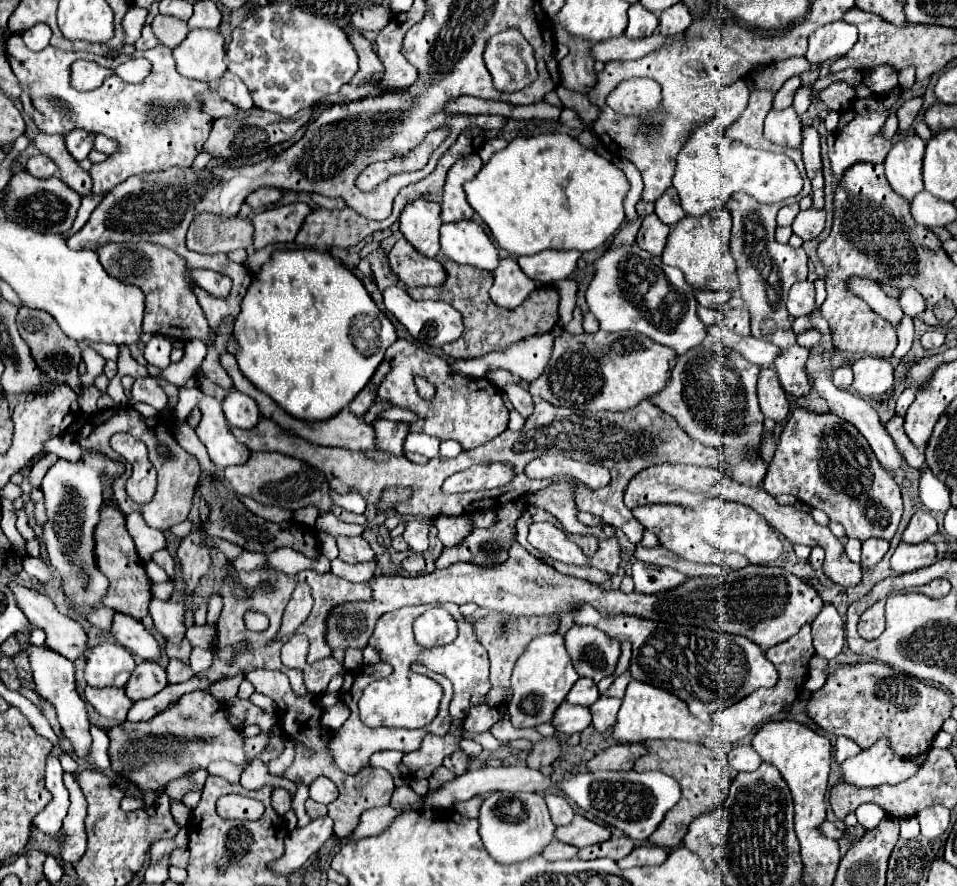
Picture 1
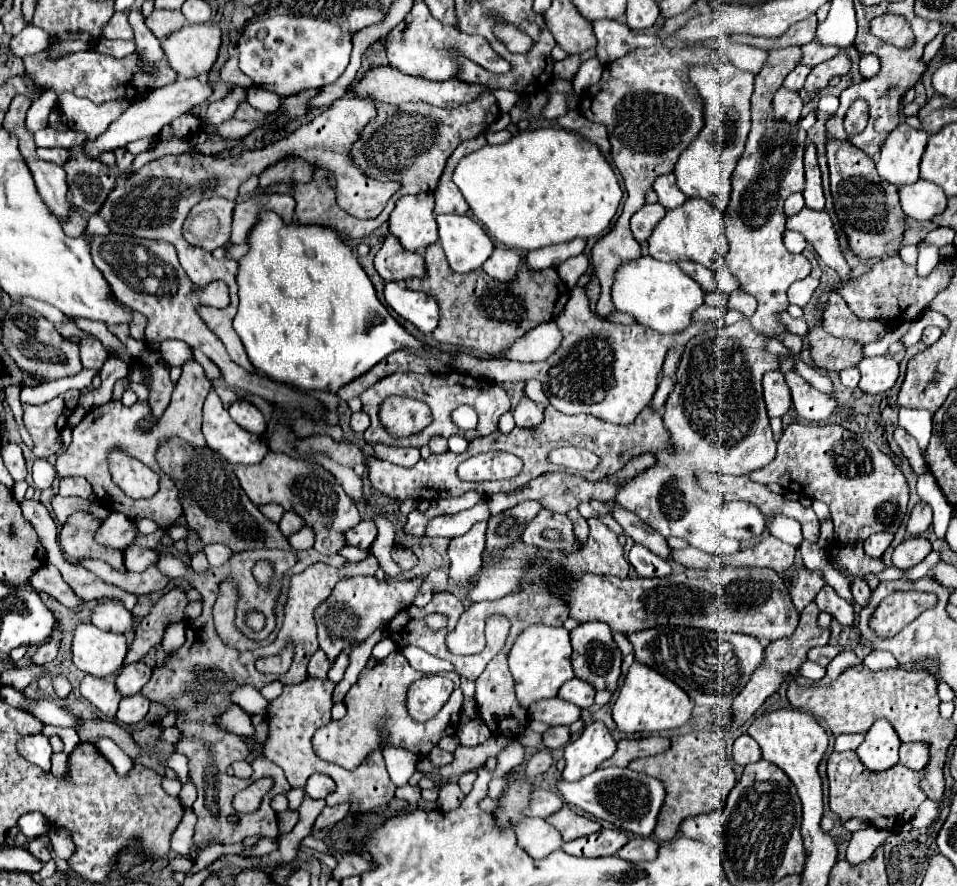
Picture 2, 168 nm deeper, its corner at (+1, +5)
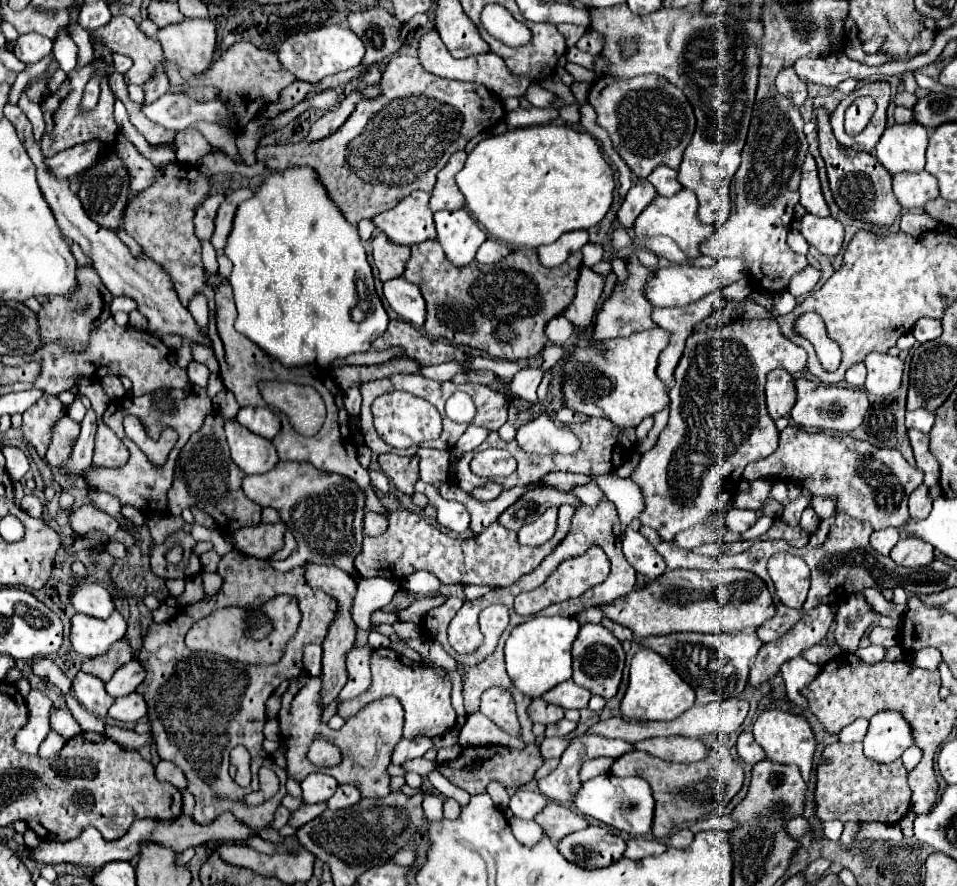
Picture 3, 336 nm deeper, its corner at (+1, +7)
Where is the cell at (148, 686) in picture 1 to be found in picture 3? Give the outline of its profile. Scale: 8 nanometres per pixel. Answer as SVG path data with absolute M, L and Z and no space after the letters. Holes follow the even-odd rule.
M137 659L125 663L115 671L111 681L105 683L105 691L111 697L125 697L135 691L135 687L145 679L145 669L141 669L141 663Z

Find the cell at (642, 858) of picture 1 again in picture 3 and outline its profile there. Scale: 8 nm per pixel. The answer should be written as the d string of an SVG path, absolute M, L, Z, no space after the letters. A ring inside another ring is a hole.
M631 837L627 839L627 851L625 851L625 857L627 859L643 859L643 857L649 857L649 855L661 855L665 853L665 845L657 839L645 839L645 837Z

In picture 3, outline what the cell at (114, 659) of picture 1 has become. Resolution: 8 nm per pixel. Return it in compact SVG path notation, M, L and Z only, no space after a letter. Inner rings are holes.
M113 611L107 619L87 617L75 613L71 617L71 643L83 657L97 657L109 649L115 641L123 639L127 623L119 611Z

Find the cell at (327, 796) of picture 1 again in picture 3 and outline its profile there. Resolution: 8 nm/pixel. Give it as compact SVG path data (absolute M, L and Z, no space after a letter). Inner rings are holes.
M311 773L311 775L307 775L301 781L303 799L309 805L327 801L329 797L333 797L333 793L337 791L337 787L339 787L337 779L331 777L331 775L325 775L325 773Z

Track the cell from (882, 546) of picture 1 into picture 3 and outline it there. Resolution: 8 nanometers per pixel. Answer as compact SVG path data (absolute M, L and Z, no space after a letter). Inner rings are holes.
M897 527L879 529L871 535L871 547L883 555L889 555L889 551L895 547L897 541L899 541L899 529Z

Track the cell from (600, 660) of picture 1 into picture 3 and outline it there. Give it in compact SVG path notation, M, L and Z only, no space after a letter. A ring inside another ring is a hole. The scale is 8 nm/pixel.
M601 623L581 625L579 635L573 643L571 655L573 655L573 681L577 685L591 691L591 695L601 695L603 699L615 697L619 683L621 683L621 677L623 677L625 653L623 653L619 639L611 631L607 631Z

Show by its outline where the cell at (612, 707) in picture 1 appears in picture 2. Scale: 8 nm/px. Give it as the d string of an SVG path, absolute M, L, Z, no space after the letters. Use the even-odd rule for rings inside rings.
M593 721L583 733L565 745L565 769L563 777L577 781L587 773L593 773L615 751L615 741L609 735L603 721Z

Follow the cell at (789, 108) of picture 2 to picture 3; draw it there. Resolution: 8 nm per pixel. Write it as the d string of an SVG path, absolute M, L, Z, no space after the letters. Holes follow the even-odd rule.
M785 67L779 71L775 87L781 95L787 95L797 107L801 107L803 101L807 99L807 83L801 81L791 67Z

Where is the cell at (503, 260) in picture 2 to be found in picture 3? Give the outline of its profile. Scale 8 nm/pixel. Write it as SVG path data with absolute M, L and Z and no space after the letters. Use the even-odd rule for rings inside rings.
M487 239L479 251L477 251L477 261L479 263L497 263L501 257L507 257L509 249L503 243L497 243L495 239Z

